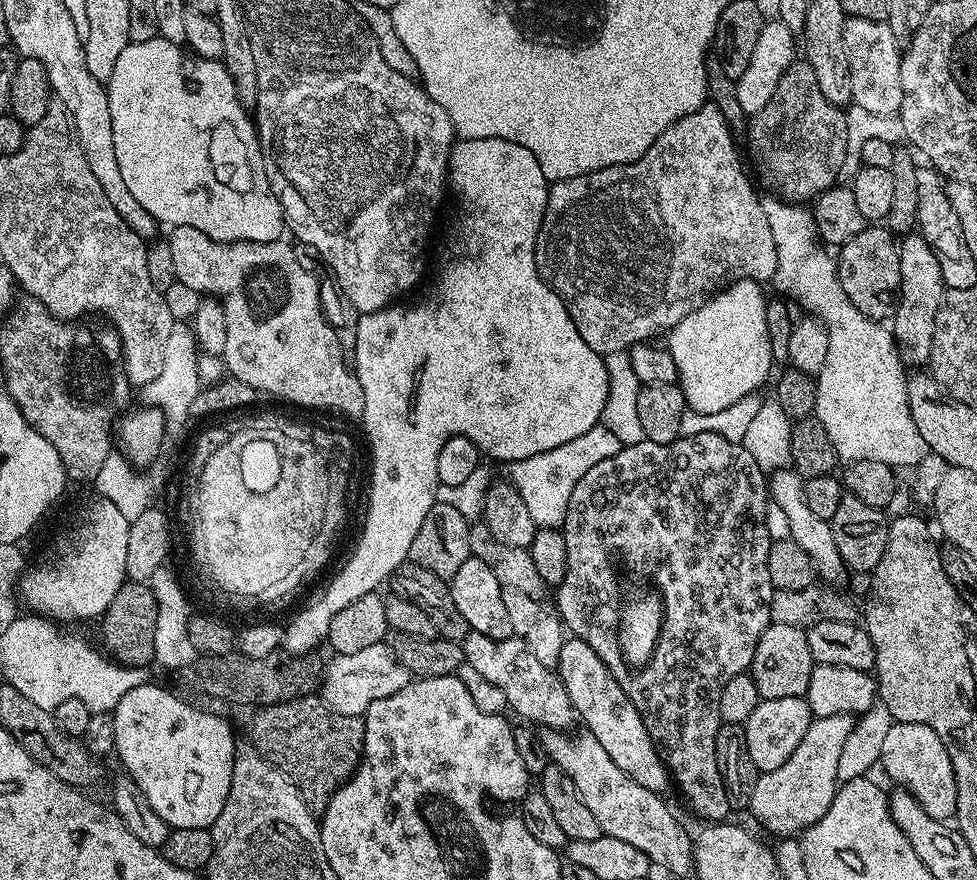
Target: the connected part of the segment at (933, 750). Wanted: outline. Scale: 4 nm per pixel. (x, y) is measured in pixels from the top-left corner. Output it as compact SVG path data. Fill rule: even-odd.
M914 722L893 723L882 742L879 767L903 791L908 792L926 814L935 820L951 821L956 815L958 786L954 782L954 766L950 762L948 747L930 730Z

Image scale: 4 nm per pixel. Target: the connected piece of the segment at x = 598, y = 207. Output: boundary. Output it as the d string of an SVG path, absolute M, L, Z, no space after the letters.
M708 102L704 107L674 122L662 135L657 136L653 144L635 162L612 164L609 168L594 170L590 174L582 174L578 178L557 180L548 189L546 214L542 218L540 233L536 239L536 265L540 276L564 299L570 318L574 318L574 326L578 326L578 334L582 334L582 342L590 346L590 350L601 354L622 352L633 344L651 341L652 336L667 333L686 314L698 310L721 288L727 288L735 280L771 281L774 270L778 266L778 254L774 234L770 234L768 215L764 213L761 197L756 197L748 176L744 173L744 164L736 153L736 141L726 118L722 116L715 104Z

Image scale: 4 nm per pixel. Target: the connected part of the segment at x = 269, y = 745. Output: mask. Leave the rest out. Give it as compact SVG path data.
M303 698L286 701L282 704L272 704L261 707L257 711L256 717L252 720L252 736L250 736L251 743L255 744L257 750L260 751L273 764L278 771L280 771L291 784L296 787L298 794L302 794L302 798L306 802L306 806L313 814L323 814L326 806L330 802L330 798L335 792L341 788L344 783L352 776L356 770L356 765L360 762L360 754L364 751L364 721L358 716L340 716L337 712L333 712L327 704L321 702L316 698Z

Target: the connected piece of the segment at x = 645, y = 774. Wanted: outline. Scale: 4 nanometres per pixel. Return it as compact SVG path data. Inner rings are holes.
M568 638L564 641L554 668L565 684L579 723L584 723L581 725L590 734L594 734L594 738L598 738L611 760L626 774L630 774L630 778L634 778L638 786L646 786L646 790L651 792L667 793L668 784L670 788L668 767L664 765L664 759L660 757L634 702L630 702L626 690L618 686L614 674L606 670L606 662L602 662L602 658L598 658L598 654L590 650L585 640Z

